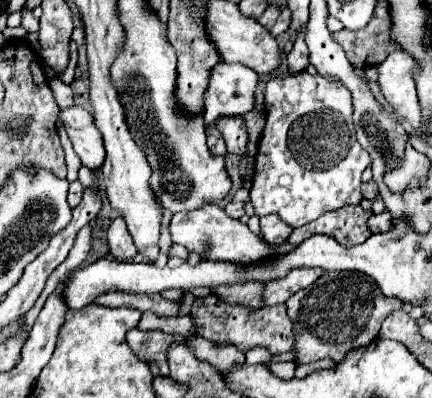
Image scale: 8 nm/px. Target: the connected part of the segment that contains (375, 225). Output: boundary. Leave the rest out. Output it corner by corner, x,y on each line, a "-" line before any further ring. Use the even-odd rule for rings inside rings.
390,212
370,216
370,230
372,232
388,232
390,228
394,228
394,218
390,216

